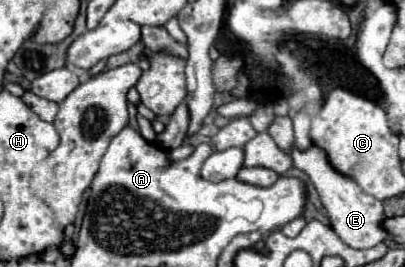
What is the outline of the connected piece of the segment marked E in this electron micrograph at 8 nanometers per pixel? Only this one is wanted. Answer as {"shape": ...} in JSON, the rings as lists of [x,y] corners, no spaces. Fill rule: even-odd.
{"shape":[[[312,144],[306,150],[300,150],[298,146],[292,146],[292,160],[294,160],[294,168],[304,170],[310,178],[310,182],[314,184],[314,188],[320,194],[320,200],[326,208],[326,214],[330,218],[330,226],[332,230],[350,246],[350,248],[372,248],[380,242],[384,242],[388,238],[388,234],[384,232],[384,228],[380,226],[384,220],[384,212],[382,212],[382,202],[376,200],[374,196],[366,194],[356,180],[352,180],[350,176],[344,176],[342,172],[338,172],[330,160],[328,154]]]}

